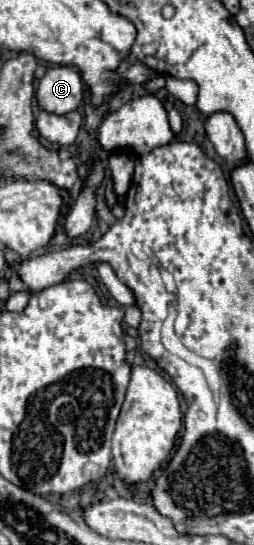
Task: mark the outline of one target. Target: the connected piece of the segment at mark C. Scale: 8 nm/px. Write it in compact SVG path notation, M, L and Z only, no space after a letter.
M54 65L40 79L38 105L44 111L64 115L68 111L78 109L84 97L84 83L78 69L70 65Z

